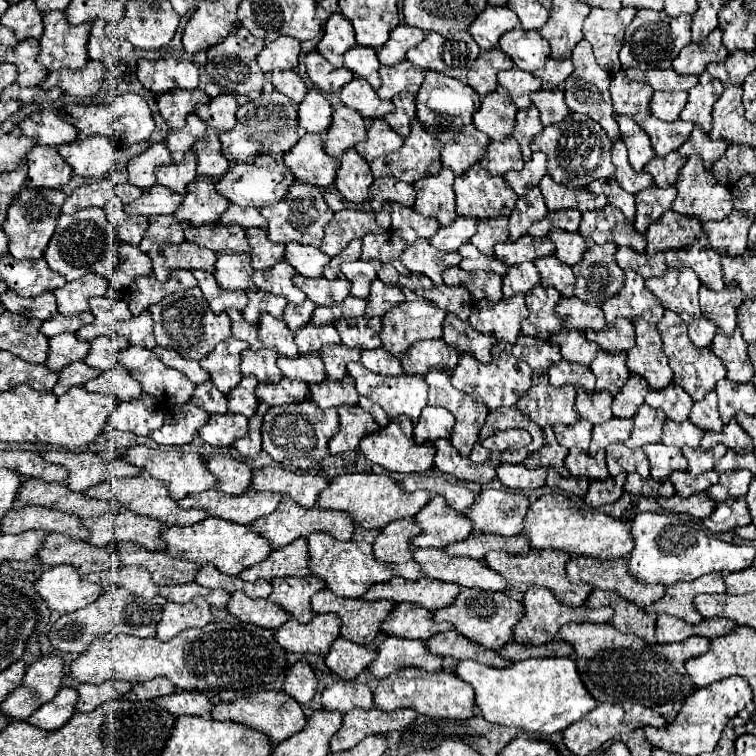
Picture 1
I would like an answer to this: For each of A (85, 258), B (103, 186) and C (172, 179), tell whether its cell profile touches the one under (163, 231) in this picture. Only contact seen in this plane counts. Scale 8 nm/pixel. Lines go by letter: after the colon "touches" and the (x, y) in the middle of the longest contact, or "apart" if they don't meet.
A: apart
B: apart
C: apart

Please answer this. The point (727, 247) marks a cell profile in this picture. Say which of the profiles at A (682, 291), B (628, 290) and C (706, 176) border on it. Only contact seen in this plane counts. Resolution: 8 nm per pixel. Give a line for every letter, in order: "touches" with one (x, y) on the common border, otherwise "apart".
A: apart
B: apart
C: touches (718, 220)

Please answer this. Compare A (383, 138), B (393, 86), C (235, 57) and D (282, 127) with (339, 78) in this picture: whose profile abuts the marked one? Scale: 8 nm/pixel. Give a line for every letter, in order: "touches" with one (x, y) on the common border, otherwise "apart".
A: apart
B: apart
C: apart
D: apart

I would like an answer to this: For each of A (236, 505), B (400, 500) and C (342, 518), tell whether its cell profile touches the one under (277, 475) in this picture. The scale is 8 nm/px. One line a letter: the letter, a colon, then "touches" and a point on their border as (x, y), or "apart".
A: touches (269, 491)
B: touches (322, 490)
C: touches (298, 503)

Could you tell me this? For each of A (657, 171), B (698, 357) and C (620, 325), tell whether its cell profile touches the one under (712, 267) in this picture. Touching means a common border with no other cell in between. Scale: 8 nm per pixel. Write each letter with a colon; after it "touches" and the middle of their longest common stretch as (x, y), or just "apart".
A: apart
B: apart
C: apart

